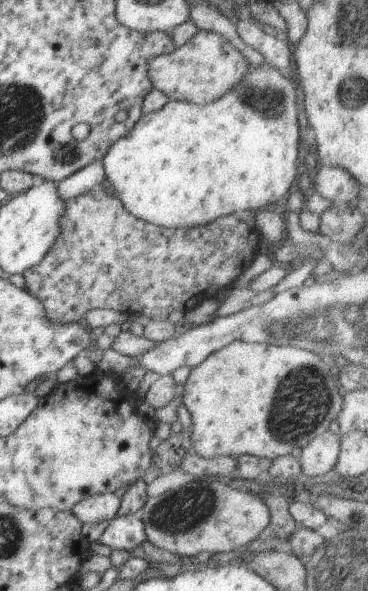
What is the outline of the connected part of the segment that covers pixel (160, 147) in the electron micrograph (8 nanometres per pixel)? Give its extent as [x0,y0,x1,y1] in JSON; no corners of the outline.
[101,65,299,229]

